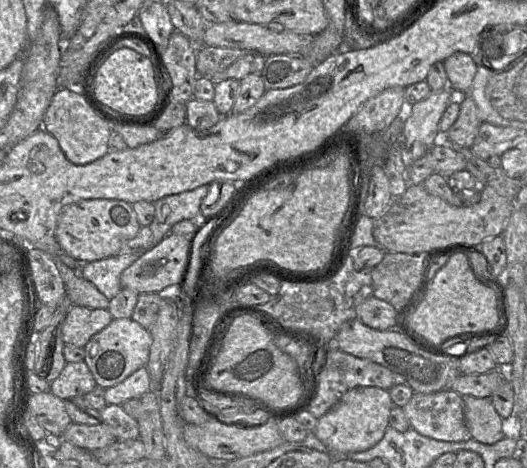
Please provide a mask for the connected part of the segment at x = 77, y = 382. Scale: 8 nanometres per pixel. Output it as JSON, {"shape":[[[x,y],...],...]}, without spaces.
{"shape":[[[84,361],[66,362],[59,376],[50,383],[50,392],[66,400],[83,396],[97,386],[88,366]]]}

